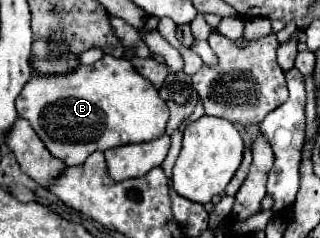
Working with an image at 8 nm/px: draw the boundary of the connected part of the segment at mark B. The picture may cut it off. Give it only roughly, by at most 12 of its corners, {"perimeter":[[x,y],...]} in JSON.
{"perimeter":[[121,57],[17,97],[51,155],[161,137],[167,103]]}

